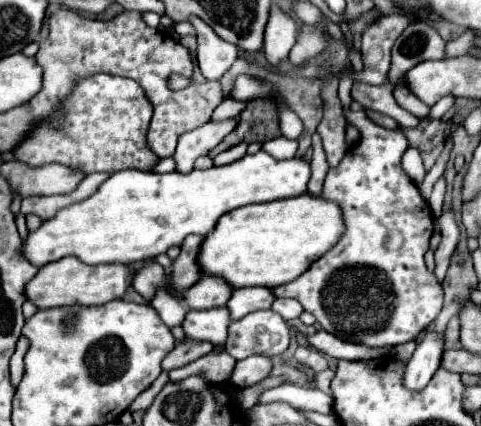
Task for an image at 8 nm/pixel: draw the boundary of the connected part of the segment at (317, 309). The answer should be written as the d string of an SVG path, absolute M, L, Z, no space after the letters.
M349 111L343 115L361 131L361 137L358 144L346 153L339 167L329 169L321 197L341 207L345 233L323 257L315 259L303 275L291 283L275 287L273 295L297 299L305 311L315 315L321 329L337 335L343 341L367 347L395 347L419 337L419 333L425 331L439 315L443 305L443 289L423 261L429 247L429 237L433 233L433 217L415 183L401 169L401 155L409 147L405 135L401 131L375 125L365 111Z

